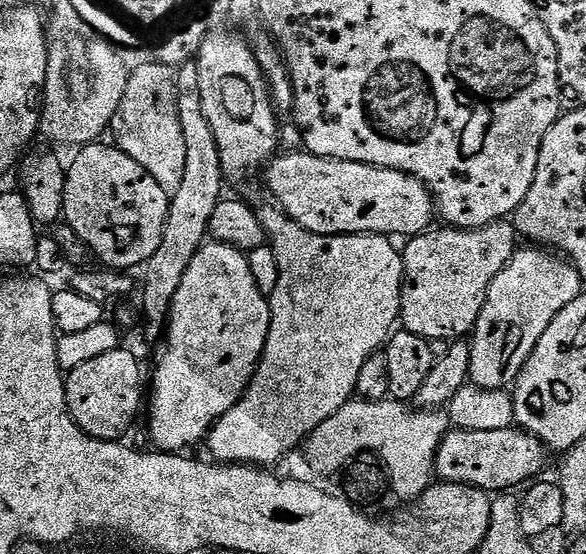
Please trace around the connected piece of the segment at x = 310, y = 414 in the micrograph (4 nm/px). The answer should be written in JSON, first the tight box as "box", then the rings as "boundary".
{"box":[205,203,403,466],"boundary":[[[266,203],[254,211],[267,235],[267,244],[277,258],[280,276],[277,290],[269,297],[271,325],[251,384],[233,410],[212,426],[205,441],[205,448],[211,451],[210,459],[220,464],[275,466],[271,464],[285,459],[325,422],[325,418],[337,414],[337,410],[355,396],[361,366],[386,345],[401,320],[403,257],[388,237],[313,234],[289,218],[278,204]]]}

